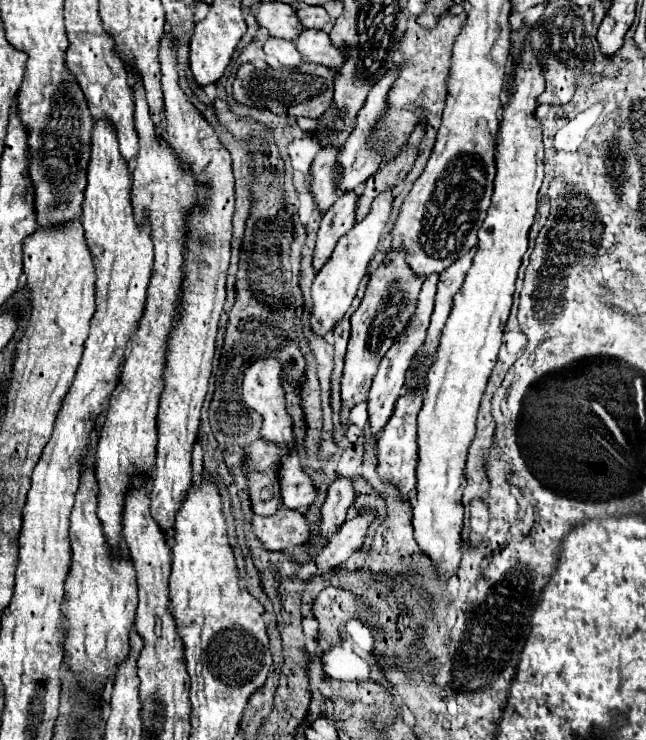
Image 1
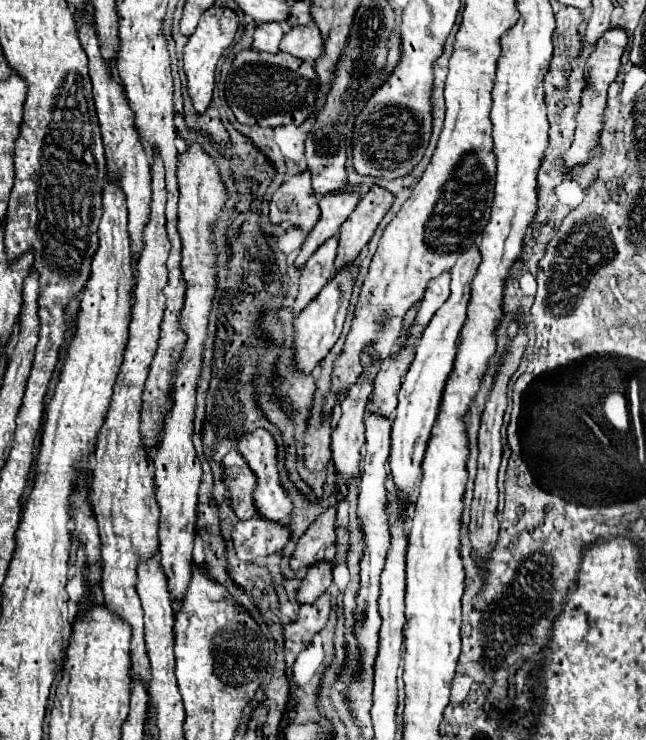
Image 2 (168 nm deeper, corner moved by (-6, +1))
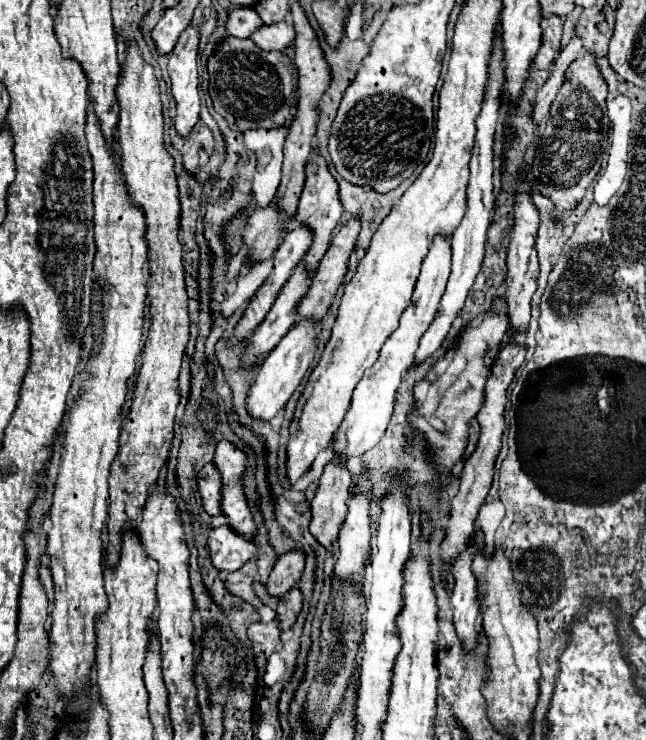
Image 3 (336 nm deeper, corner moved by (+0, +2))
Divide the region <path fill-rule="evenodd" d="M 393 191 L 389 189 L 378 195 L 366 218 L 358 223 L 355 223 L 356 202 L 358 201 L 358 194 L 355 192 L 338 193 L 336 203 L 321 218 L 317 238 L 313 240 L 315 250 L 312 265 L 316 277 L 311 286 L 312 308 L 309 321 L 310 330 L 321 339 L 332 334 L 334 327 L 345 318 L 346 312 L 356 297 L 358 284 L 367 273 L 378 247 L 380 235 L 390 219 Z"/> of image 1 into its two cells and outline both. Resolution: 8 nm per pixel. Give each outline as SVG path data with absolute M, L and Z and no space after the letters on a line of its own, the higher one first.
M389 189L374 199L366 218L355 223L355 226L338 240L332 255L314 277L311 286L312 308L310 309L309 324L310 330L321 339L332 334L334 327L345 318L346 312L348 312L356 297L358 284L367 273L369 264L378 247L380 235L382 235L382 231L385 230L390 219L393 191L393 189Z
M355 192L338 193L336 203L323 214L317 238L313 240L315 250L312 265L316 273L326 264L338 240L355 226L357 201L358 194Z

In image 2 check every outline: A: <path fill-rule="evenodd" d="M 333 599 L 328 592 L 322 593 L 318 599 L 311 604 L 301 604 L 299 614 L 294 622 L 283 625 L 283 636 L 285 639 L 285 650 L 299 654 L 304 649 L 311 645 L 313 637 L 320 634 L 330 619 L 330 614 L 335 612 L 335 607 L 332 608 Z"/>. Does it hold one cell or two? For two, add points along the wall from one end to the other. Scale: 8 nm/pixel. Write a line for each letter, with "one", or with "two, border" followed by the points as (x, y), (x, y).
A: one

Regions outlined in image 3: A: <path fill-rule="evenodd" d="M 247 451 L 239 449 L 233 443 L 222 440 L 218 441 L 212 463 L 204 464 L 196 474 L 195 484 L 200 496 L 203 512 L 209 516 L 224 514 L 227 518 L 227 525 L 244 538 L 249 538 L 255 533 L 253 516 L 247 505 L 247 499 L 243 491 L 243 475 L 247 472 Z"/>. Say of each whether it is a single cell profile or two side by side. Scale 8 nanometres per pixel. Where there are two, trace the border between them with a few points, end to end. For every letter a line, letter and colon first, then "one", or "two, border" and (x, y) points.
A: two, border (212, 462), (222, 479), (220, 506), (223, 513)

